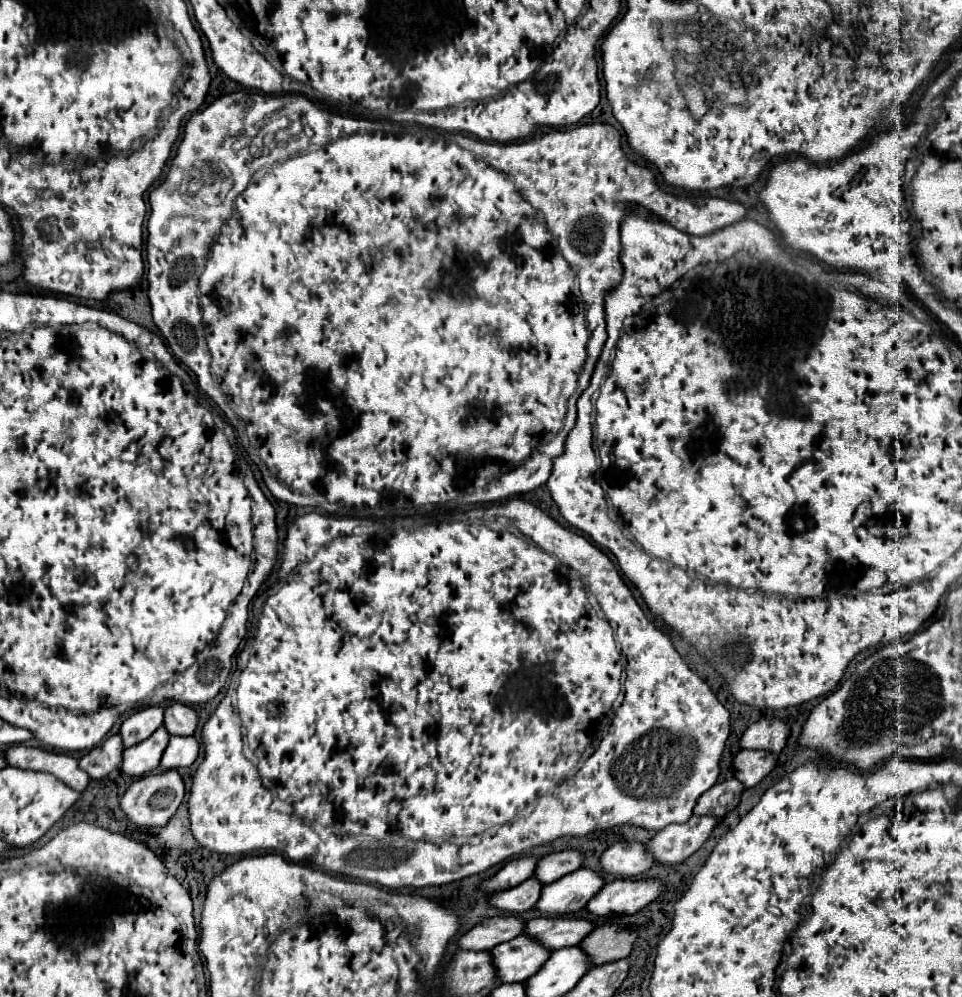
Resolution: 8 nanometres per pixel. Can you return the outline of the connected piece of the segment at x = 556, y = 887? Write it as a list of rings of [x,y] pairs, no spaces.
[[[579,868],[573,874],[567,874],[565,878],[553,884],[545,884],[535,908],[541,910],[543,914],[553,914],[553,916],[575,914],[583,910],[585,904],[595,894],[599,894],[603,886],[605,880],[601,872],[591,868]]]

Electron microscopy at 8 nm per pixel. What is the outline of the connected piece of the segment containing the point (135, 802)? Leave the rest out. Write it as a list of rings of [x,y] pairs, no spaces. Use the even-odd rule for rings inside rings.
[[[165,770],[161,774],[147,774],[135,780],[121,798],[121,810],[137,826],[165,826],[177,812],[185,798],[185,784],[177,770]]]

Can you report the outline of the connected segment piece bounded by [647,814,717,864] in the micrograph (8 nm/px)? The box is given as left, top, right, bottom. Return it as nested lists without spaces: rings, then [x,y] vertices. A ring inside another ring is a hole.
[[[693,814],[685,824],[673,824],[657,832],[655,838],[647,844],[657,862],[677,864],[695,854],[707,842],[715,826],[715,816]]]

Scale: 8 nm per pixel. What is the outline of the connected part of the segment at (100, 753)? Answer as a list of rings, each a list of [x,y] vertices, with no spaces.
[[[121,734],[109,736],[103,744],[93,748],[89,754],[85,754],[79,760],[81,770],[85,770],[93,780],[99,780],[107,776],[109,772],[121,768],[123,764],[123,742]]]

